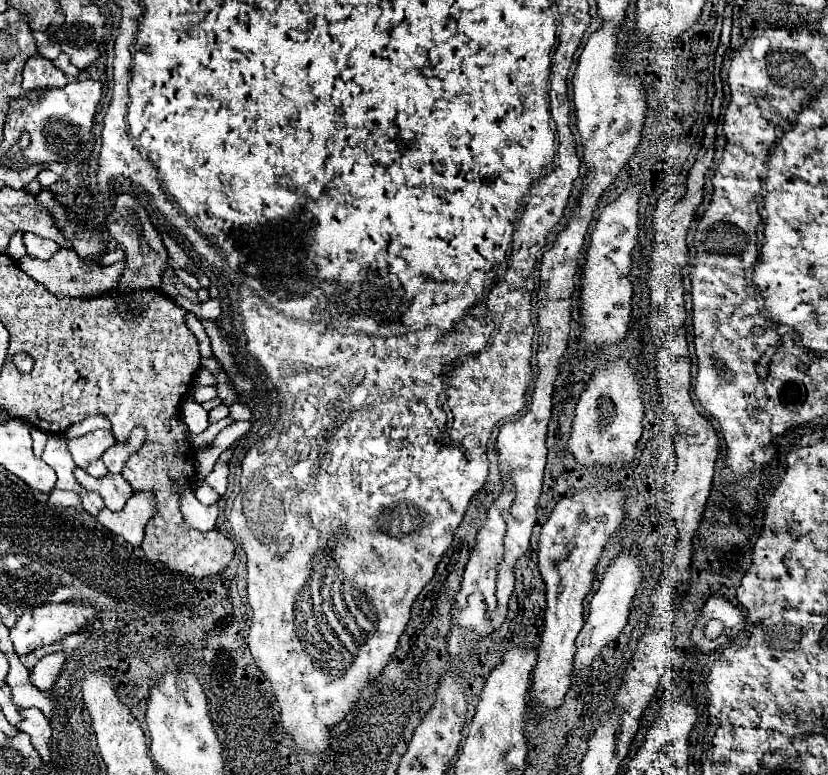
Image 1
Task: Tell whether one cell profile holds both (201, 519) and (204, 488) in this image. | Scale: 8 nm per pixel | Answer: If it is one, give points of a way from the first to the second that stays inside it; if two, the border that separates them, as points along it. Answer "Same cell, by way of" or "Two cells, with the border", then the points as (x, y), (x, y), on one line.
Two cells, with the border (194, 490), (196, 498), (199, 500), (199, 502), (201, 502), (201, 504), (204, 504), (205, 506), (212, 506), (213, 504), (218, 503)

